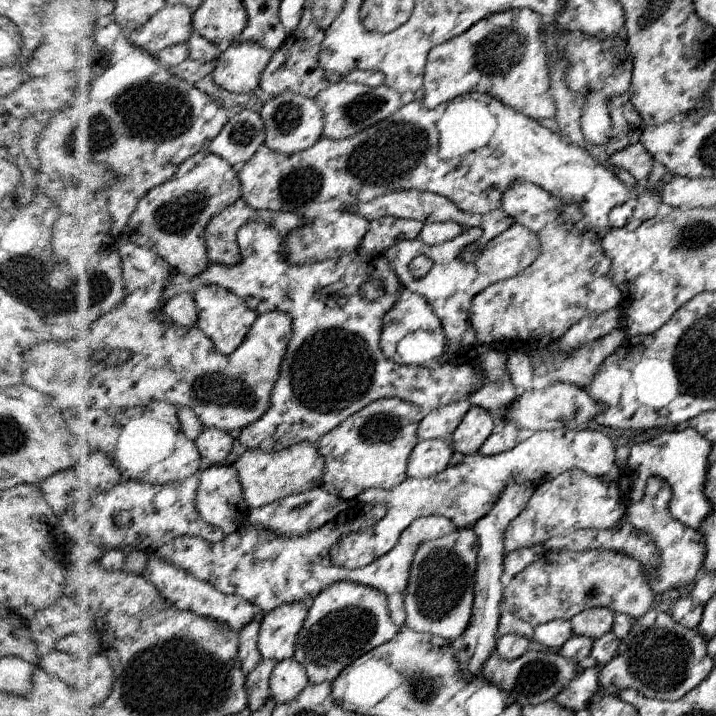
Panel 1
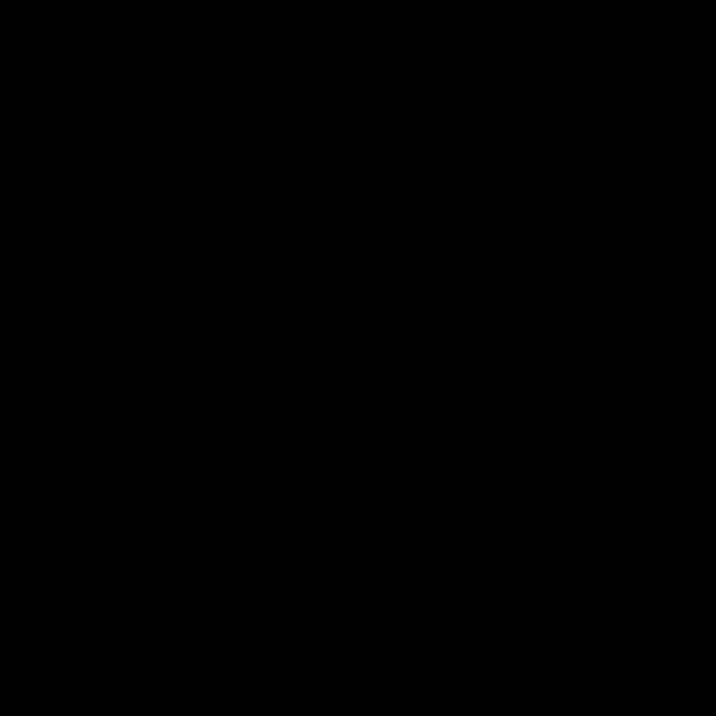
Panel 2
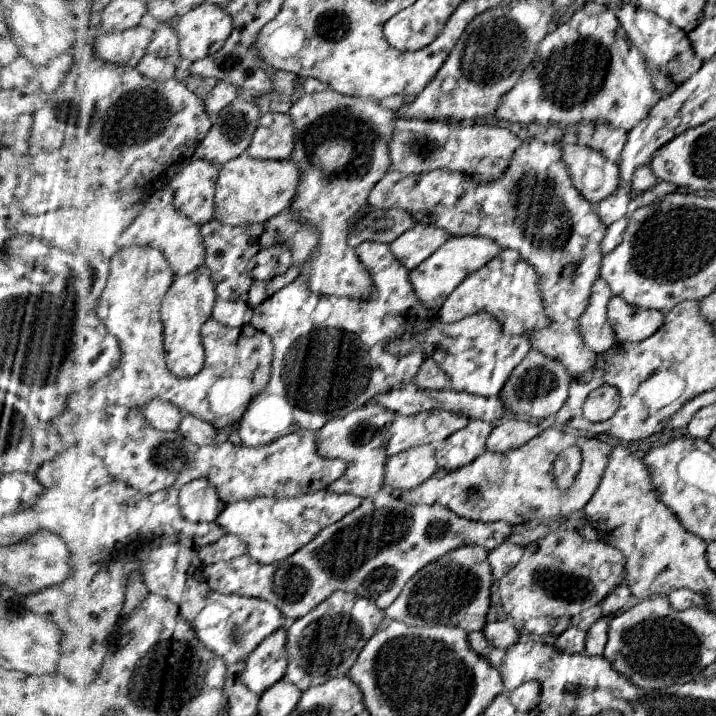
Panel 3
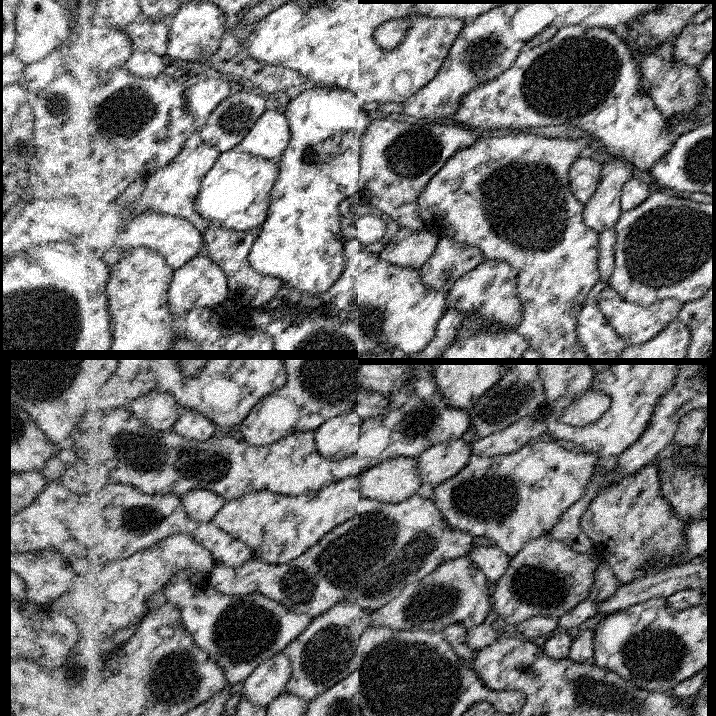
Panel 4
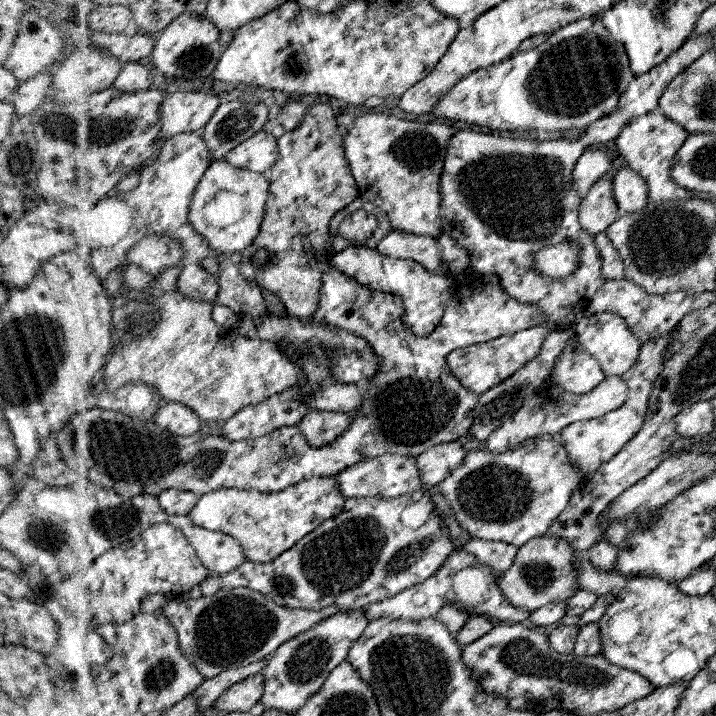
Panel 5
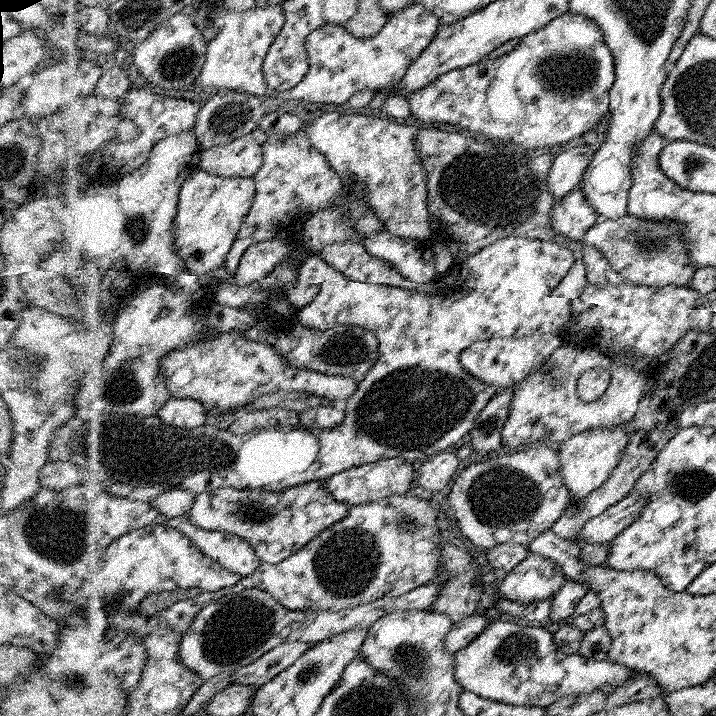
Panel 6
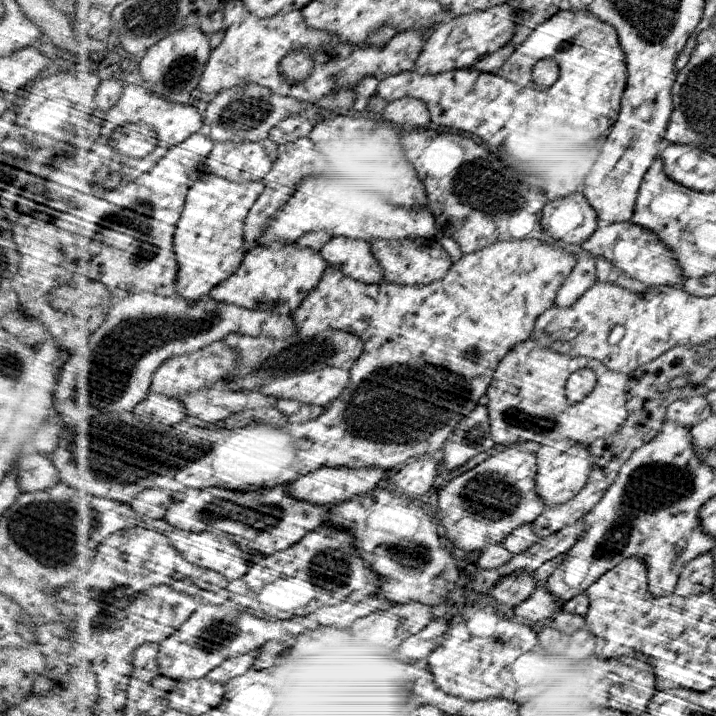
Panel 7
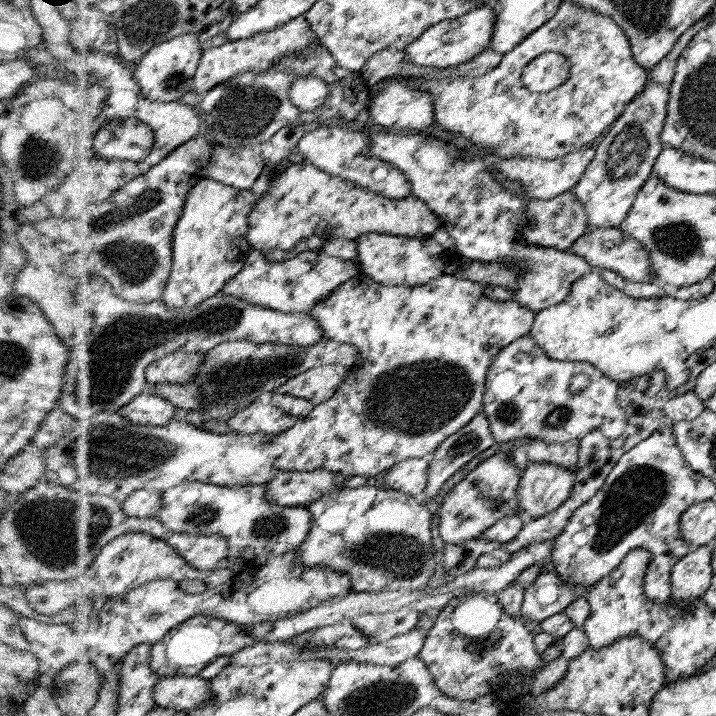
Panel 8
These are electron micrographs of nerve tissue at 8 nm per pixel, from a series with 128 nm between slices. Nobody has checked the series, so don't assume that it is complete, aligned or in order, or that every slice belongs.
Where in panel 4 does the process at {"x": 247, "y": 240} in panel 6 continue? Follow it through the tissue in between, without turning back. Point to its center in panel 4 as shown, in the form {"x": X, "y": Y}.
{"x": 303, "y": 242}

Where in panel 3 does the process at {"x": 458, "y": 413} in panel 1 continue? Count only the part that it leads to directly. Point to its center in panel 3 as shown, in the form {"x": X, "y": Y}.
{"x": 406, "y": 432}

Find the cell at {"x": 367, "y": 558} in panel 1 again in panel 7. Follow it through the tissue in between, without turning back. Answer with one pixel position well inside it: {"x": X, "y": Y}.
{"x": 485, "y": 506}

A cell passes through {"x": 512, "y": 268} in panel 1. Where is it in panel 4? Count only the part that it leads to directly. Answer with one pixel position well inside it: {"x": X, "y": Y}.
{"x": 454, "y": 260}

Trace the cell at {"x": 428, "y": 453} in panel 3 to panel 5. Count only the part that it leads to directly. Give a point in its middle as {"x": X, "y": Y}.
{"x": 394, "y": 476}

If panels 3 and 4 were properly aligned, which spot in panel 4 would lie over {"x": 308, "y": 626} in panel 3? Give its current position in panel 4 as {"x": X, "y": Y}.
{"x": 319, "y": 627}

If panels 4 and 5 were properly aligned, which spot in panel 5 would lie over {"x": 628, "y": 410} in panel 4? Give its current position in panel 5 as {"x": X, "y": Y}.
{"x": 637, "y": 403}

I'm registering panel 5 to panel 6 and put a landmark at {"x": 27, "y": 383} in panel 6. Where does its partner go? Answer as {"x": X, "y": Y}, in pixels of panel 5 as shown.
{"x": 16, "y": 382}

